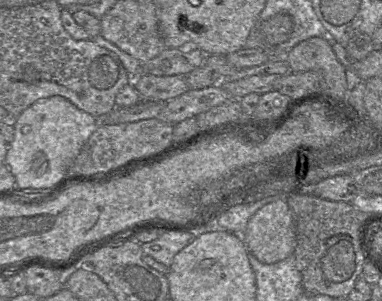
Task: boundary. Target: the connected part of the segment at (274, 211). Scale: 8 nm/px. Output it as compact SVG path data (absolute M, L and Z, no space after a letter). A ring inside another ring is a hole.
M279 199L259 209L241 237L248 252L263 264L275 264L290 257L296 247L296 233L287 202Z

